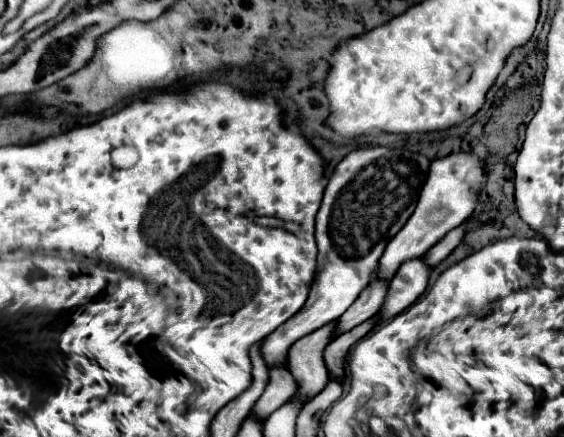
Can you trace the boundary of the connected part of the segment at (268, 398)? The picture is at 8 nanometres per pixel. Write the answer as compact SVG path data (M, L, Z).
M288 366L270 368L270 382L268 382L264 394L260 396L260 400L256 402L256 406L252 408L252 414L260 416L260 420L268 418L270 412L274 412L282 404L286 404L292 398L292 394L296 394L296 390L298 390L298 384L296 384L292 372L288 370Z

